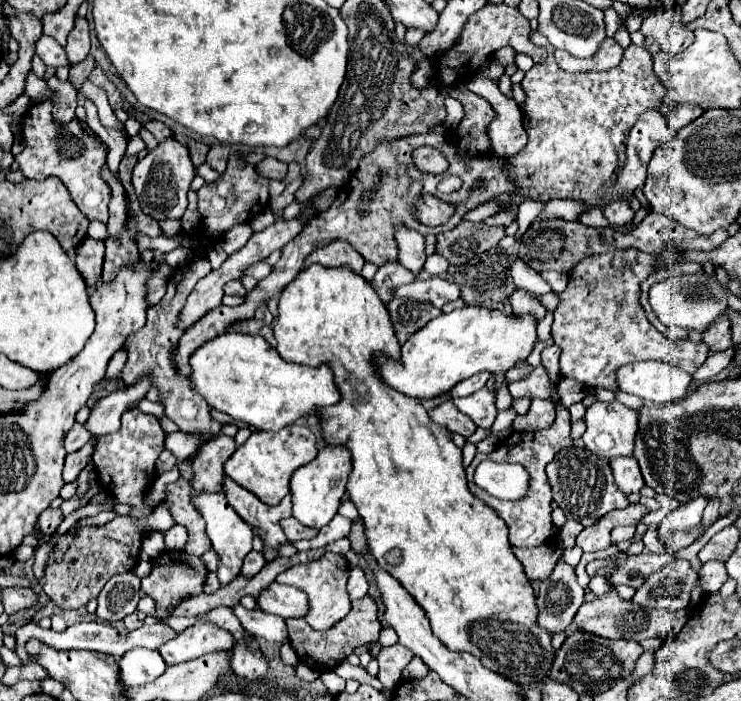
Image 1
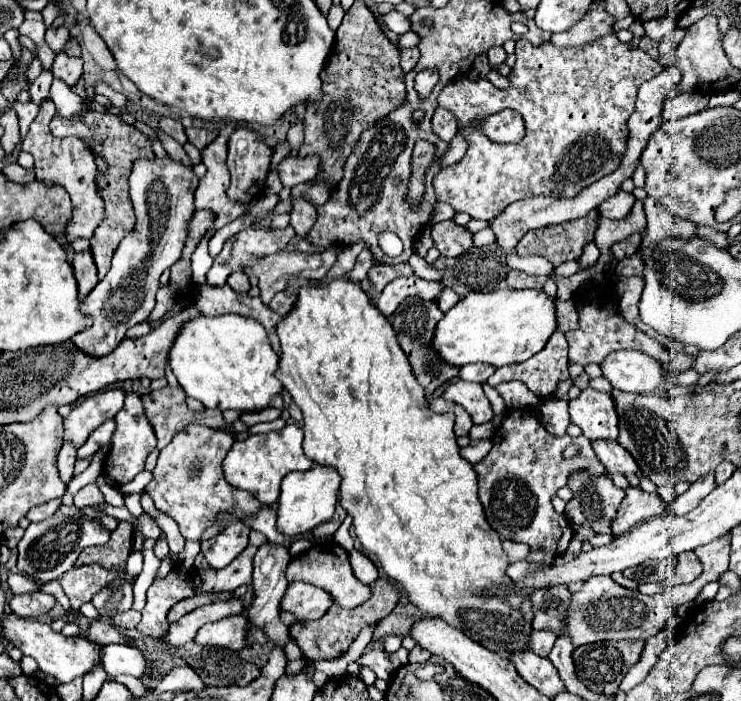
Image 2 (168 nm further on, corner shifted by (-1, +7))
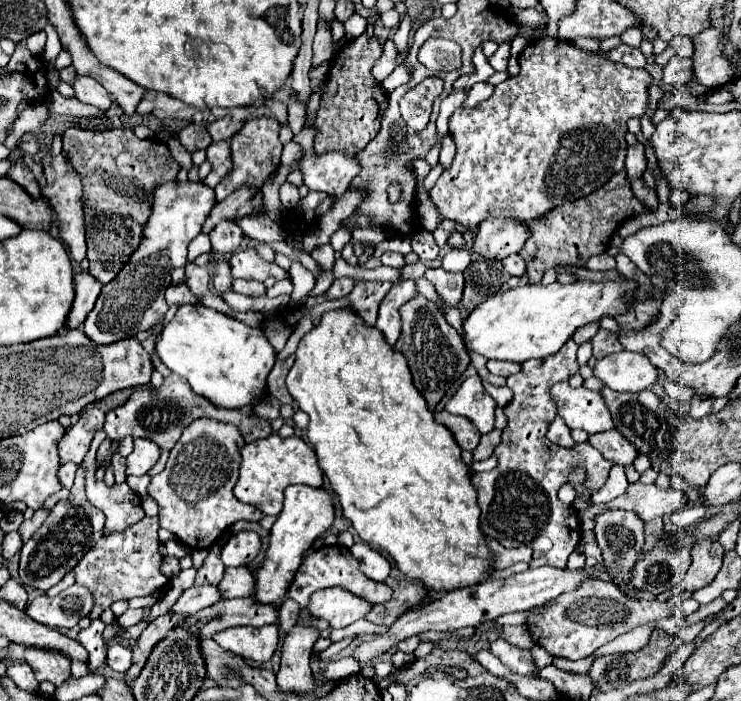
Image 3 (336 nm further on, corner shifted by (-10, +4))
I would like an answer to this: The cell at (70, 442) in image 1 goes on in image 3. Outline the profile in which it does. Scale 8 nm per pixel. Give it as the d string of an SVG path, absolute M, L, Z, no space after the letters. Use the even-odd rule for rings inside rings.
M64 463L64 465L60 467L58 479L60 479L60 483L62 483L66 489L70 489L70 487L74 485L74 475L76 475L76 471L78 471L78 465L76 465L76 463Z

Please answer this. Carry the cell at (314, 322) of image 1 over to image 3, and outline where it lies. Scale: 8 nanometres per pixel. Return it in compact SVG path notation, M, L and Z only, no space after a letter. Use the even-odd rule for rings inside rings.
M342 307L342 311L328 311L326 315L322 315L320 323L314 325L312 331L308 331L300 339L298 349L296 349L296 363L292 365L292 369L286 377L290 395L294 397L298 407L304 413L308 413L308 417L310 417L308 441L314 447L318 465L320 465L324 477L330 481L332 491L338 493L344 517L352 521L358 535L364 541L368 541L370 547L386 551L396 561L398 571L402 575L406 575L408 581L422 583L426 589L434 589L434 591L454 591L454 589L470 587L474 583L488 581L490 575L494 573L494 553L490 551L486 535L480 529L480 507L478 507L478 499L476 499L476 487L470 485L472 473L470 473L470 467L460 457L462 449L458 447L458 443L454 443L454 435L450 435L450 431L446 431L446 427L442 427L440 423L434 423L434 413L428 409L428 403L426 403L426 399L422 399L422 393L414 387L406 357L400 351L394 351L394 347L390 347L386 343L382 331L378 331L376 327L364 327L364 325L366 323L362 323L362 319L358 319L358 315L354 315L354 311L350 311L350 307Z

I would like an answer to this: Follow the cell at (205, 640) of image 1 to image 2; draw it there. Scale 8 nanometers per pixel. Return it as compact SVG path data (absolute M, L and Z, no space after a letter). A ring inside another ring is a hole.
M231 616L213 624L205 624L195 636L203 646L221 646L229 650L243 650L247 646L247 616Z

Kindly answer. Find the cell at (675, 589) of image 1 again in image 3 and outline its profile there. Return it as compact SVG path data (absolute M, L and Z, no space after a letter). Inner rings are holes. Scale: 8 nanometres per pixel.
M702 541L698 545L692 547L692 565L684 577L684 589L688 591L696 591L708 583L712 583L712 579L716 577L716 573L720 571L722 565L722 555L724 555L724 547L719 541Z

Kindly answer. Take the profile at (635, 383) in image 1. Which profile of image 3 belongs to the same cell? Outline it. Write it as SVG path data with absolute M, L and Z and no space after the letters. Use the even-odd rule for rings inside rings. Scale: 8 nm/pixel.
M622 351L606 355L594 367L594 375L606 383L606 387L614 391L644 391L658 379L658 369L646 361L644 355Z

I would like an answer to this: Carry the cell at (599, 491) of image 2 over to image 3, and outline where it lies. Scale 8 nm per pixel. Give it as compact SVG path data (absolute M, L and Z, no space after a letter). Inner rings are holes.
M606 509L594 517L594 533L610 575L628 581L644 547L644 523L632 511Z

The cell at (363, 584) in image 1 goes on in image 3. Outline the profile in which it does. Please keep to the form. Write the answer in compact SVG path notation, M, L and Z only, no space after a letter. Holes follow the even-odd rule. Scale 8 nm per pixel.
M352 545L352 555L360 563L360 571L370 577L372 581L384 581L390 573L390 563L386 557L382 557L376 549L368 545Z

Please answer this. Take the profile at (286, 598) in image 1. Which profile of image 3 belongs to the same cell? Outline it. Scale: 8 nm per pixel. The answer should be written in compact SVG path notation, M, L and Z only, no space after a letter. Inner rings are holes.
M330 587L330 589L316 591L310 597L310 603L306 609L314 617L328 621L330 627L340 629L364 617L370 607L372 605L368 601L352 595L350 591L344 591L342 587Z

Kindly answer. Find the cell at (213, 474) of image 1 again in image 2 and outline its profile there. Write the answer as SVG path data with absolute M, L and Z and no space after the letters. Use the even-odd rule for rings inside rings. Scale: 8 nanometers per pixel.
M189 424L175 434L157 458L153 480L145 486L145 492L153 498L155 508L171 516L185 540L199 540L203 530L211 526L219 514L231 514L247 518L261 510L261 502L253 494L225 484L221 462L225 460L235 438L223 430L213 430L201 424Z

